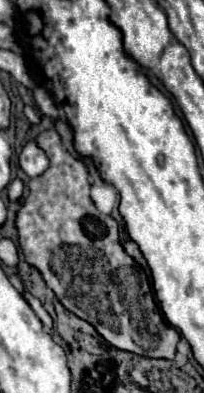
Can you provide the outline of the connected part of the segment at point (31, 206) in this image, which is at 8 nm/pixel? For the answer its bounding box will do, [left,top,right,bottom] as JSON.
[16,130,180,360]

